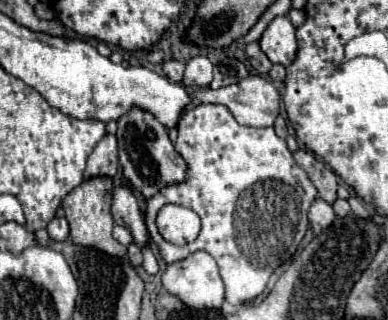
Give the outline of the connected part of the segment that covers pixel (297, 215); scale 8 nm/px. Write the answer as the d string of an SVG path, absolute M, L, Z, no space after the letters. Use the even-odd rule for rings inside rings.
M199 104L191 108L181 116L177 130L179 136L175 148L189 164L189 178L183 184L173 184L163 188L163 192L147 200L145 220L149 220L151 240L153 244L157 244L161 258L167 264L183 260L195 250L207 250L219 264L225 282L225 300L231 304L251 302L265 290L271 272L281 264L285 264L287 260L291 260L291 256L297 252L309 228L307 212L313 200L317 198L317 188L311 184L307 172L295 164L293 154L287 150L285 140L279 138L273 128L243 126L233 118L231 110L223 104ZM169 202L189 206L201 218L201 232L197 240L185 246L163 242L155 226L155 216Z

